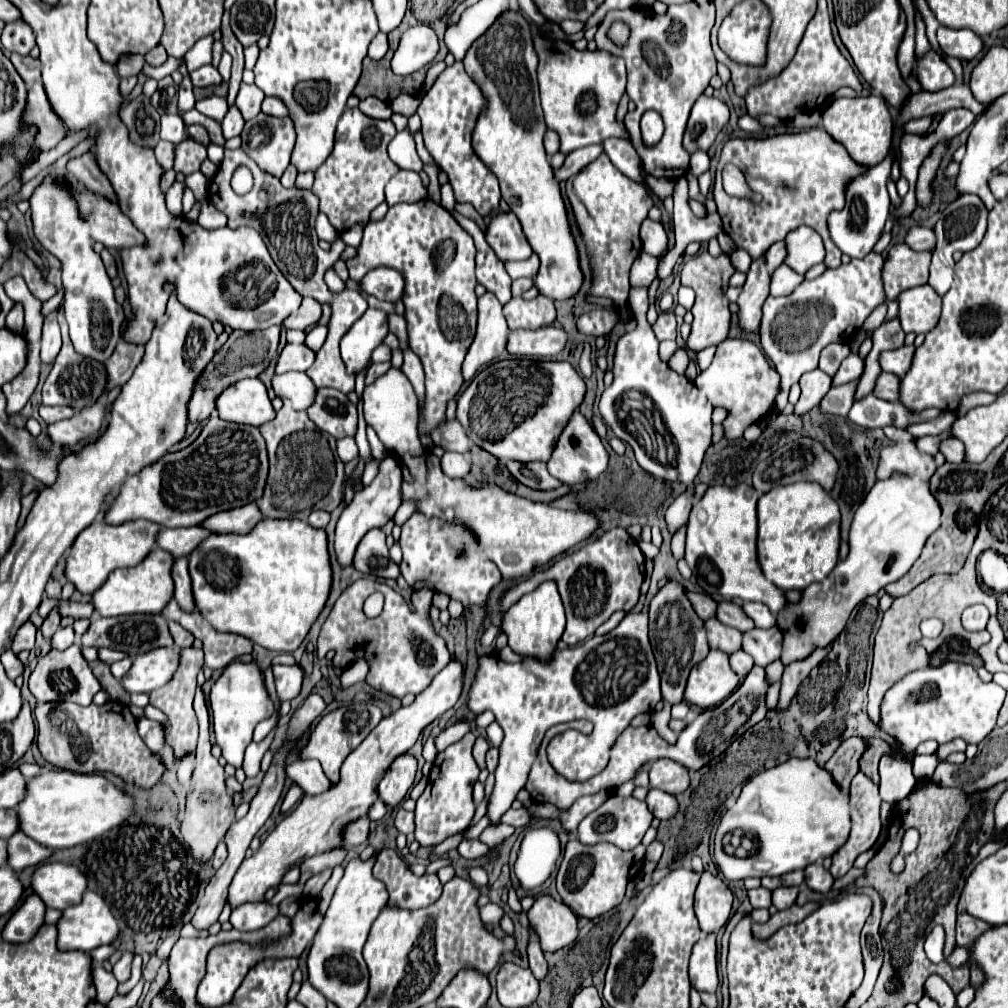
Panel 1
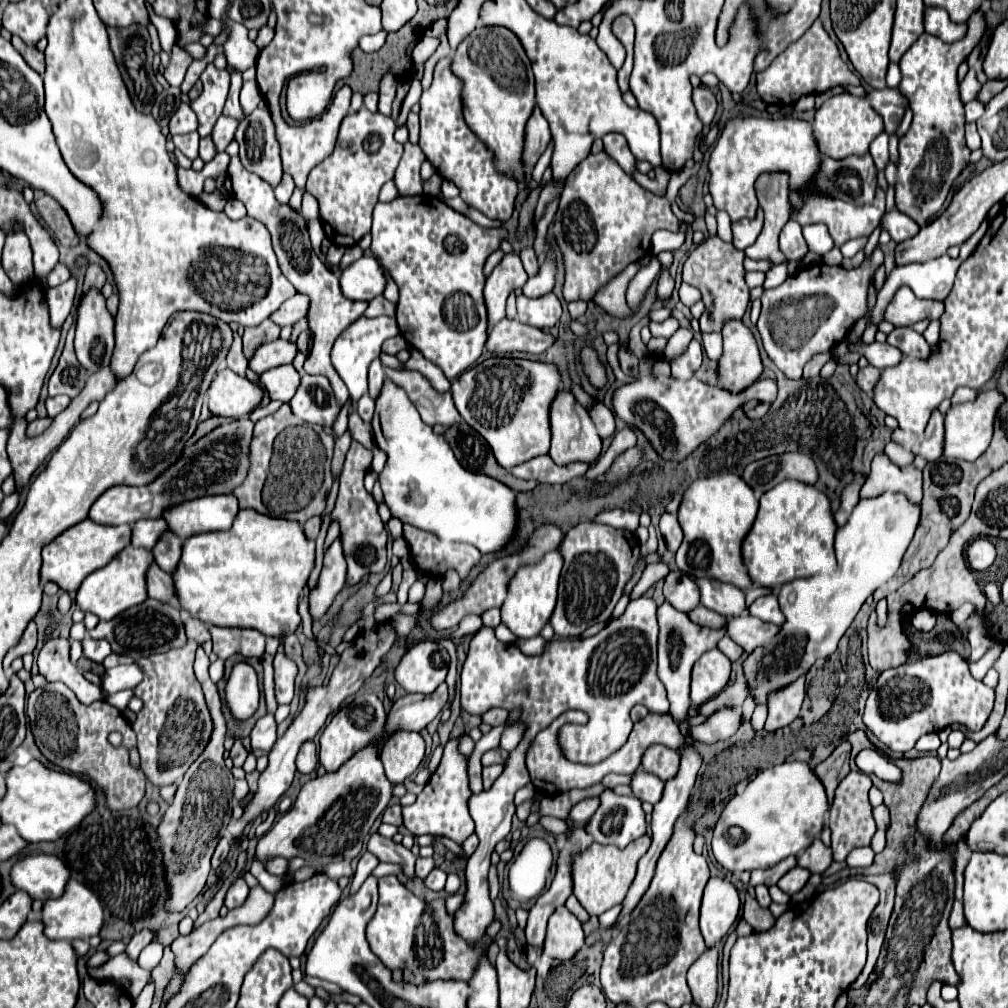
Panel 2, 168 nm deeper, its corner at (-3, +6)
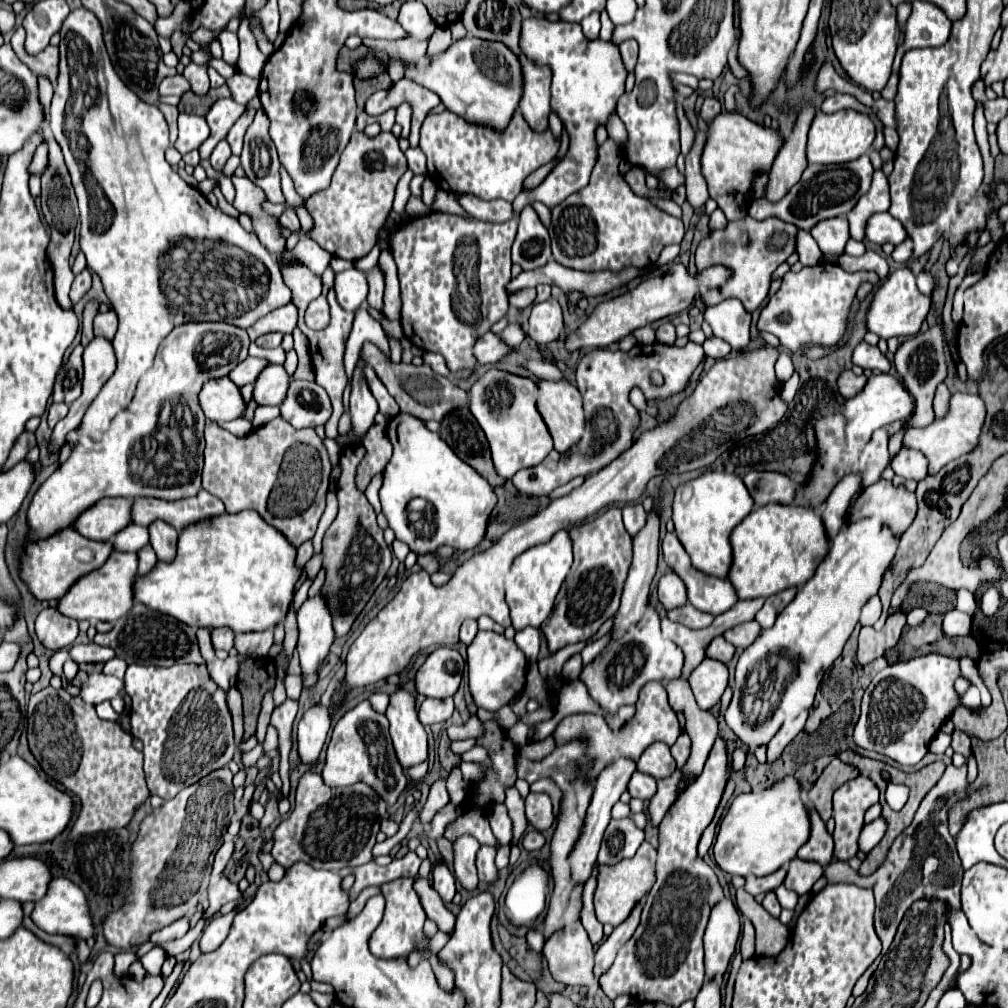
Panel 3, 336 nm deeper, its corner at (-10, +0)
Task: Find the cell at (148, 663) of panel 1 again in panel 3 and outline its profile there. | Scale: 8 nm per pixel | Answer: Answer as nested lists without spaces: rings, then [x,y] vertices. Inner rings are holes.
[[[90,674],[82,686],[80,698],[88,704],[100,704],[104,700],[112,700],[124,692],[124,680],[106,674]]]

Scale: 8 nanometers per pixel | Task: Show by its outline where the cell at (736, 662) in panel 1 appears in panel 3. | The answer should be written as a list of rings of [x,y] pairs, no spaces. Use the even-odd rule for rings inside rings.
[[[722,636],[712,640],[712,644],[708,646],[708,658],[720,660],[720,662],[730,662],[734,658],[734,652],[736,648],[730,642],[726,642]]]

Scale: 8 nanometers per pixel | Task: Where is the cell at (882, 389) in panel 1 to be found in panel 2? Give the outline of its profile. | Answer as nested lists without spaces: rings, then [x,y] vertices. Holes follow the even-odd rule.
[[[875,366],[861,368],[861,370],[857,372],[857,376],[855,376],[855,384],[857,384],[865,394],[869,394],[869,392],[873,392],[873,386],[875,386],[879,374],[881,374],[881,370],[875,368]]]

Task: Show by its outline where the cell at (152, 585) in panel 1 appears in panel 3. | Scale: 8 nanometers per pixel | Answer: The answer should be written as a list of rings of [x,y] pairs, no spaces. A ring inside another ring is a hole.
[[[112,552],[108,562],[80,578],[70,592],[58,602],[58,610],[74,620],[90,620],[90,622],[116,622],[134,604],[134,580],[138,576],[138,554],[136,552]]]

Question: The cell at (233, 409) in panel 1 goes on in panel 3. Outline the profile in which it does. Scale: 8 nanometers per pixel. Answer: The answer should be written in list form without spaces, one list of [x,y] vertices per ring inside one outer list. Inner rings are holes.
[[[228,378],[210,380],[200,392],[200,404],[208,420],[212,422],[230,422],[244,414],[246,400],[240,394],[240,388]]]

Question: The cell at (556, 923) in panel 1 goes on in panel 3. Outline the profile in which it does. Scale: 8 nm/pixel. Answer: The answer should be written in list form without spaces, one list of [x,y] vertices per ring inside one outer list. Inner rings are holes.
[[[574,922],[568,928],[562,928],[562,930],[554,932],[546,940],[542,952],[544,952],[544,958],[548,962],[548,968],[554,976],[554,980],[558,980],[562,984],[586,986],[586,988],[596,984],[596,976],[592,972],[592,968],[594,968],[594,948],[592,948],[592,942],[588,940],[588,934],[586,934],[586,930],[580,922]]]

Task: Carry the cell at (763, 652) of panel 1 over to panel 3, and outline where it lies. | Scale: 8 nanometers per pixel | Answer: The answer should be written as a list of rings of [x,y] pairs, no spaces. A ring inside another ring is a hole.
[[[752,620],[752,622],[748,622],[748,624],[740,624],[740,626],[736,626],[736,628],[732,628],[732,630],[728,630],[726,634],[724,634],[724,638],[730,642],[730,644],[734,644],[736,648],[748,648],[750,644],[754,644],[754,640],[760,636],[760,632],[762,632],[762,626],[756,622],[756,620]]]

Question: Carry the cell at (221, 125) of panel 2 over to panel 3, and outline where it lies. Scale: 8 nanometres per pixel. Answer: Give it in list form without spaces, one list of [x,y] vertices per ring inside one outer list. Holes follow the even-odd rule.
[[[222,140],[222,142],[218,142],[218,146],[214,148],[214,152],[212,152],[212,156],[210,156],[210,164],[212,164],[212,168],[214,170],[222,170],[224,168],[224,164],[226,164],[226,160],[230,158],[230,144],[226,142],[226,140]]]

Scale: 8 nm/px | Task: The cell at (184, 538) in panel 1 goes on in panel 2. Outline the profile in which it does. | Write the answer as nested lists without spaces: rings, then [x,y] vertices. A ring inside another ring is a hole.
[[[149,518],[149,520],[139,520],[133,524],[133,538],[131,538],[131,546],[135,548],[147,548],[151,550],[151,546],[155,546],[157,538],[161,536],[161,532],[167,530],[167,522],[161,518]]]

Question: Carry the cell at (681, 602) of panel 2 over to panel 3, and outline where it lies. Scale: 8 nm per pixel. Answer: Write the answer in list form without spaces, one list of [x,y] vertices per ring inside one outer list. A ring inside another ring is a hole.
[[[674,572],[670,574],[664,574],[660,578],[660,584],[658,584],[658,598],[660,602],[664,604],[666,610],[674,610],[674,608],[680,608],[688,602],[688,594],[686,594],[686,584],[682,582],[682,578]]]

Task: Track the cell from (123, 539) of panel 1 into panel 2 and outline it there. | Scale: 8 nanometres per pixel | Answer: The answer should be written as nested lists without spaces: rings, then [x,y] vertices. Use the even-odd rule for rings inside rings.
[[[83,520],[69,530],[61,532],[49,546],[43,546],[41,556],[41,582],[55,582],[65,592],[75,592],[77,586],[93,572],[105,566],[119,550],[123,550],[127,544],[131,544],[131,526],[99,526],[93,520]]]

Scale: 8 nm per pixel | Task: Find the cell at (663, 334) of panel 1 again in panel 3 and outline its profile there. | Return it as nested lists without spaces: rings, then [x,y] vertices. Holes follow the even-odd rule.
[[[670,322],[660,324],[660,326],[658,326],[658,330],[656,330],[656,342],[672,346],[672,344],[674,344],[674,340],[676,340],[676,330],[674,330],[674,326],[672,326]]]

